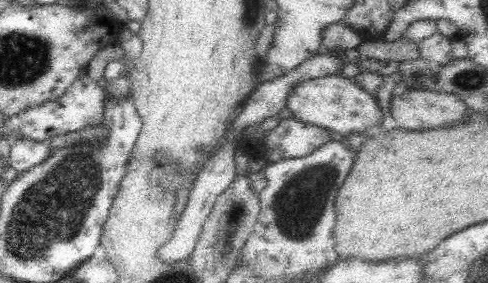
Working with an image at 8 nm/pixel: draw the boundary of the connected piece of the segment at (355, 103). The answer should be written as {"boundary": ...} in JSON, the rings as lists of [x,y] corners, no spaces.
{"boundary":[[[338,74],[312,78],[298,84],[297,88],[287,95],[287,108],[292,111],[295,119],[305,124],[316,125],[344,136],[359,131],[370,138],[384,130],[383,110],[379,108],[372,94],[363,90],[353,78]]]}

